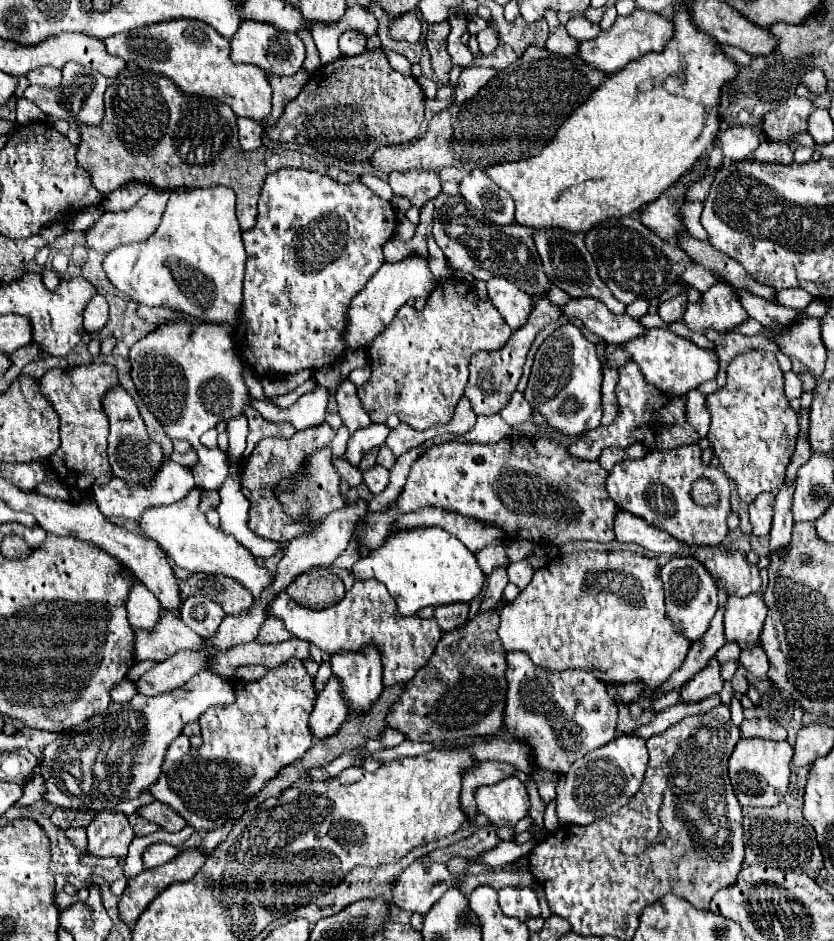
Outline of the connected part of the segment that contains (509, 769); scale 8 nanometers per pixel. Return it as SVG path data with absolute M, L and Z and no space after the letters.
M478 761L474 769L464 773L464 781L462 781L462 807L464 813L468 815L470 821L474 821L476 815L476 805L474 805L474 791L480 785L492 785L498 783L506 777L512 777L516 771L516 767L508 765L508 763L497 761Z

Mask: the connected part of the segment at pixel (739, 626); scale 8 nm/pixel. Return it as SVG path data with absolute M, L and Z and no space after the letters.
M762 595L728 597L724 609L724 635L728 641L746 641L754 645L760 637L766 619L766 605Z

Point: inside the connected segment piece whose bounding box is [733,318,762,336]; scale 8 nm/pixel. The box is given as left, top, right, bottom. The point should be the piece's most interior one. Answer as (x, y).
(752, 327)

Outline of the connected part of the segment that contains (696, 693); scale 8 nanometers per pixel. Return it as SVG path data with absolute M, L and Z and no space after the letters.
M712 659L706 669L702 669L680 689L680 703L698 703L702 699L714 697L722 691L722 687L724 681L720 679L720 665L716 659Z

